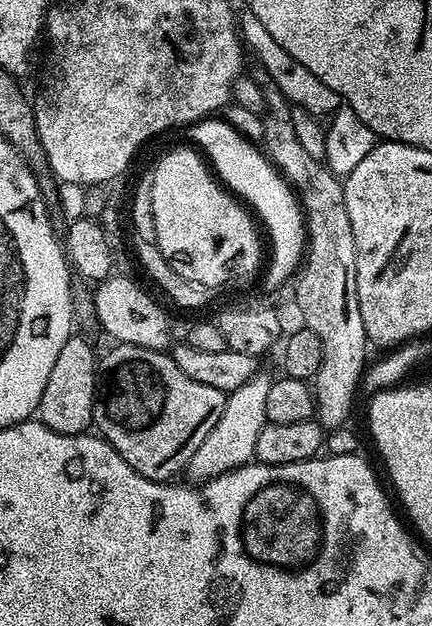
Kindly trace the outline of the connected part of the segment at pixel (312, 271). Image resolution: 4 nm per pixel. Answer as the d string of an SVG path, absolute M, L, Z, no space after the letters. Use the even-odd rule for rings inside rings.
M267 85L265 92L264 134L260 146L293 190L306 224L304 261L296 278L298 310L306 321L303 322L305 329L316 332L316 336L320 336L320 348L324 348L320 368L312 379L312 389L316 421L323 431L329 432L347 425L346 417L354 406L354 393L359 393L368 365L364 320L360 320L360 304L356 296L356 240L352 240L348 204L344 204L343 179L334 174L323 159L313 158L301 146L296 128L292 128L292 106L277 87Z

